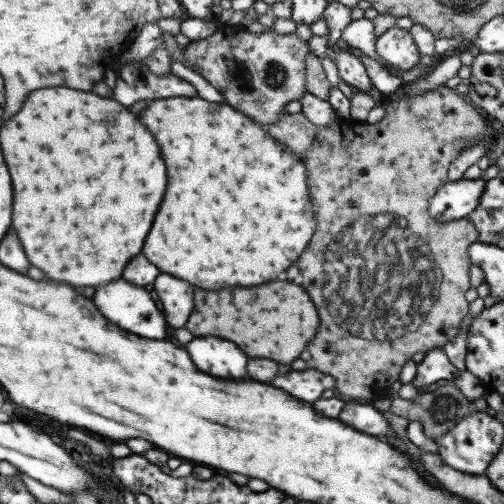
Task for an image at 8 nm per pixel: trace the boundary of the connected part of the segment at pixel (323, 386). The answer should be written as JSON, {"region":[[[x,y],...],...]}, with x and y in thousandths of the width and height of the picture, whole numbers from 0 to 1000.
{"region":[[[595,734],[595,738],[575,738],[563,746],[552,746],[540,766],[567,774],[571,782],[603,794],[603,798],[623,798],[635,790],[643,774],[667,770],[667,754],[649,742],[639,742],[633,734]]]}

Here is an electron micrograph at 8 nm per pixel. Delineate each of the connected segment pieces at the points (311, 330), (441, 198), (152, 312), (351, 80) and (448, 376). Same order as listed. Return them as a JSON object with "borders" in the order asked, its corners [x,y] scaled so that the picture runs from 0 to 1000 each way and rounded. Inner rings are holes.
{"borders":[[[[548,556],[504,571],[440,571],[437,579],[389,571],[381,631],[369,651],[389,667],[437,667],[460,675],[500,710],[516,706],[575,722],[623,671],[631,643],[631,619],[603,571]],[[437,643],[452,651],[421,651]]],[[[956,353],[881,363],[851,397],[849,440],[853,433],[861,433],[861,440],[927,433],[948,409],[964,363]]],[[[230,556],[230,560],[218,560],[190,575],[187,603],[194,607],[194,615],[202,615],[202,623],[222,643],[230,643],[238,651],[254,651],[254,659],[262,659],[262,663],[274,663],[282,671],[302,671],[302,675],[321,675],[329,667],[325,623],[310,611],[310,599],[298,591],[294,575],[286,575],[286,571],[270,571],[250,556]]],[[[669,89],[665,97],[665,125],[677,159],[694,169],[700,179],[730,185],[738,167],[722,125],[712,117],[712,111],[704,111],[687,97],[679,99]]],[[[865,688],[845,698],[841,710],[827,720],[827,744],[817,762],[821,762],[831,780],[837,780],[841,774],[863,768],[871,754],[897,756],[913,748],[913,742],[915,736],[889,714],[879,688]]]]}

